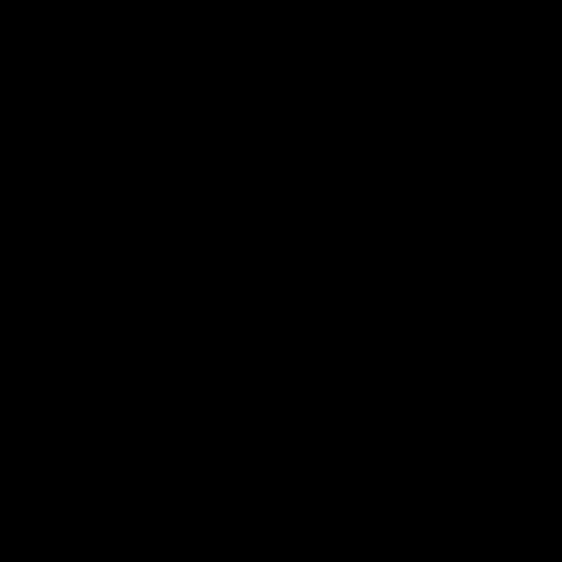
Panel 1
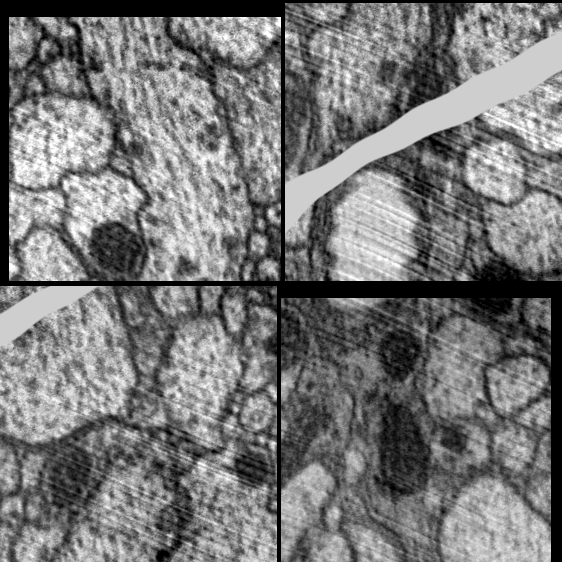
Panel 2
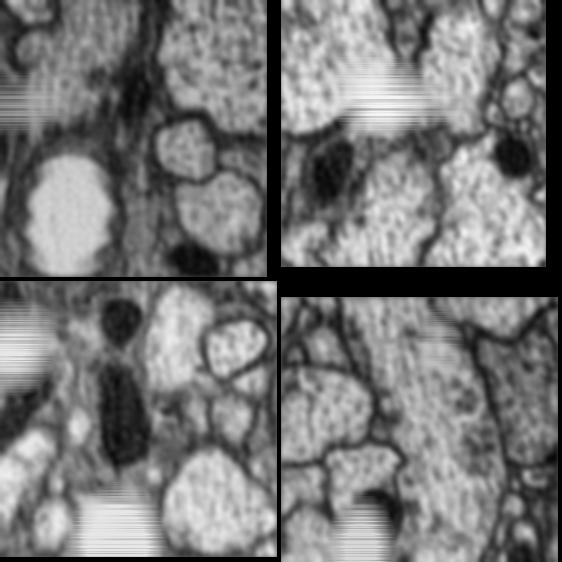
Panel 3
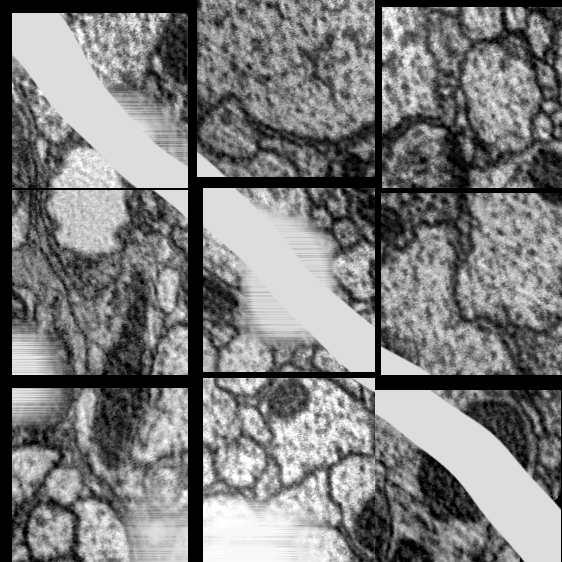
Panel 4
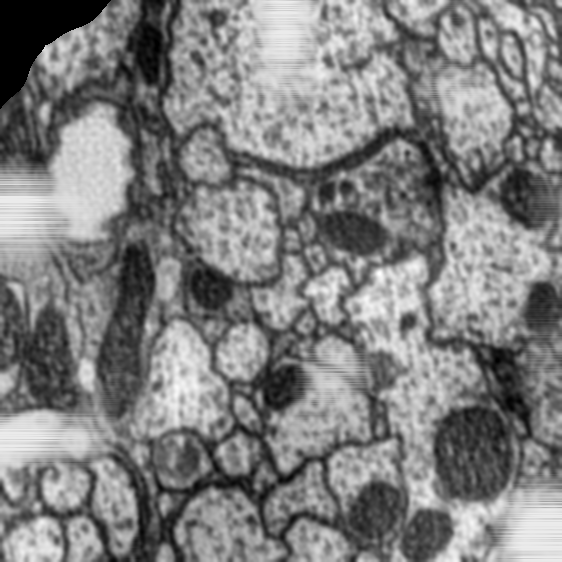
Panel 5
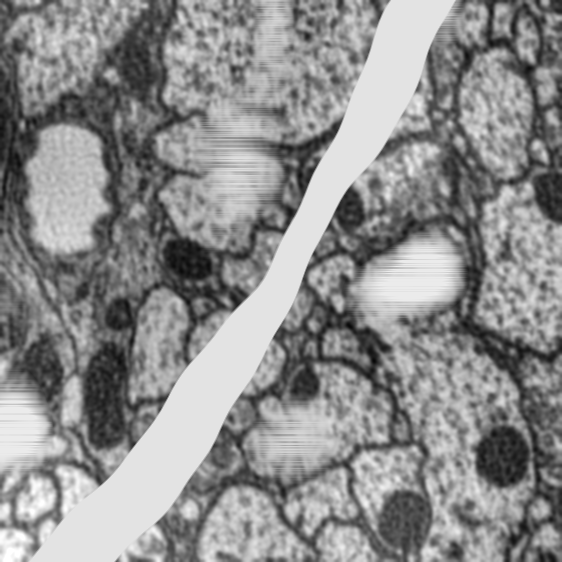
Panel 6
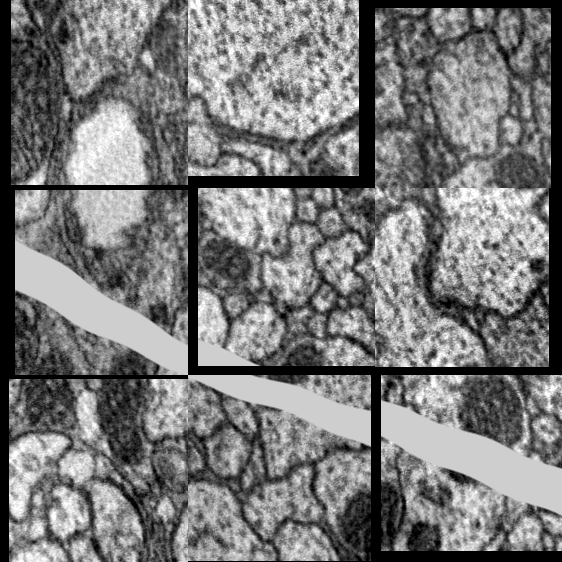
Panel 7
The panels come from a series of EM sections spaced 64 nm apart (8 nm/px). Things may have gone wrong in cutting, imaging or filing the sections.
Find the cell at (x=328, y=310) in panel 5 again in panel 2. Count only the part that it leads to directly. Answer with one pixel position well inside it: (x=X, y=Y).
(x=37, y=540)

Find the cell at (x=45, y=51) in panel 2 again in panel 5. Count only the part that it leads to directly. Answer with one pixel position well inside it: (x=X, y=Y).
(x=307, y=324)

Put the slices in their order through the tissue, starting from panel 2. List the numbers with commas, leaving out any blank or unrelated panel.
2, 3, 6, 7, 4, 5

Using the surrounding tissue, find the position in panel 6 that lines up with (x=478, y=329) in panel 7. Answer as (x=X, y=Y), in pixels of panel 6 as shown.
(x=515, y=374)

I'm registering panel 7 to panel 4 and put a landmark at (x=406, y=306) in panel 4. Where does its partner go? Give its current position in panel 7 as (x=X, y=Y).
(x=375, y=299)

